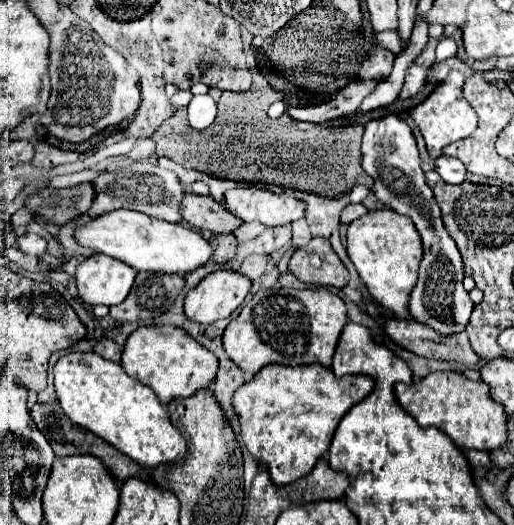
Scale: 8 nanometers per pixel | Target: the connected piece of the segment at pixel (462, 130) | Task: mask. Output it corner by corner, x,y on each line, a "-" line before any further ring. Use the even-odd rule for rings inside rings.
451,71
449,77
421,105
417,105
409,111
411,119
417,123
421,135
425,139
425,145
427,145
427,151
431,157
439,157
441,149
445,145
449,145
453,141
461,141
477,129
477,113
463,97
463,83
465,83
465,77
459,71

